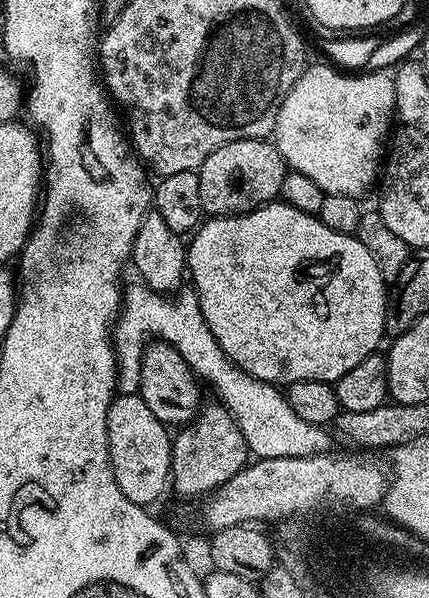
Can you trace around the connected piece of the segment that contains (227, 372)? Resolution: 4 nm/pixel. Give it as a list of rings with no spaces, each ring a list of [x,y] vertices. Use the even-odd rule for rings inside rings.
[[[135,281],[132,287],[128,286],[123,292],[123,305],[117,320],[117,330],[121,333],[123,341],[123,355],[127,361],[127,379],[123,379],[123,388],[118,394],[133,395],[139,389],[139,363],[143,359],[143,348],[156,339],[168,343],[173,349],[185,357],[189,369],[204,384],[207,383],[215,390],[214,398],[222,403],[223,408],[228,411],[237,421],[241,433],[247,442],[248,452],[252,456],[261,459],[272,459],[273,457],[309,457],[310,455],[321,455],[332,445],[333,439],[324,428],[317,425],[309,425],[309,421],[301,421],[293,409],[289,409],[289,401],[286,394],[276,384],[266,383],[249,373],[245,373],[237,366],[228,355],[217,345],[209,325],[205,325],[205,317],[199,308],[199,298],[193,289],[180,289],[174,292],[173,297],[168,297],[162,291],[154,291],[142,281]]]

